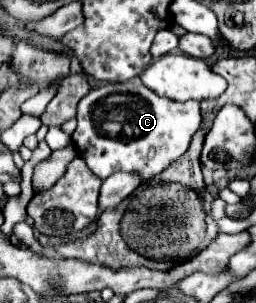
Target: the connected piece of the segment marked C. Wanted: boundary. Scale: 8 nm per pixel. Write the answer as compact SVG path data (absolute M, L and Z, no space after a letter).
M140 81L132 83L106 83L102 87L92 89L78 103L78 127L72 133L72 143L78 149L78 155L86 161L86 165L100 177L106 179L116 171L138 173L142 183L150 181L166 167L170 167L190 145L192 135L198 131L202 115L198 101L172 101L158 97L154 91L148 91Z

